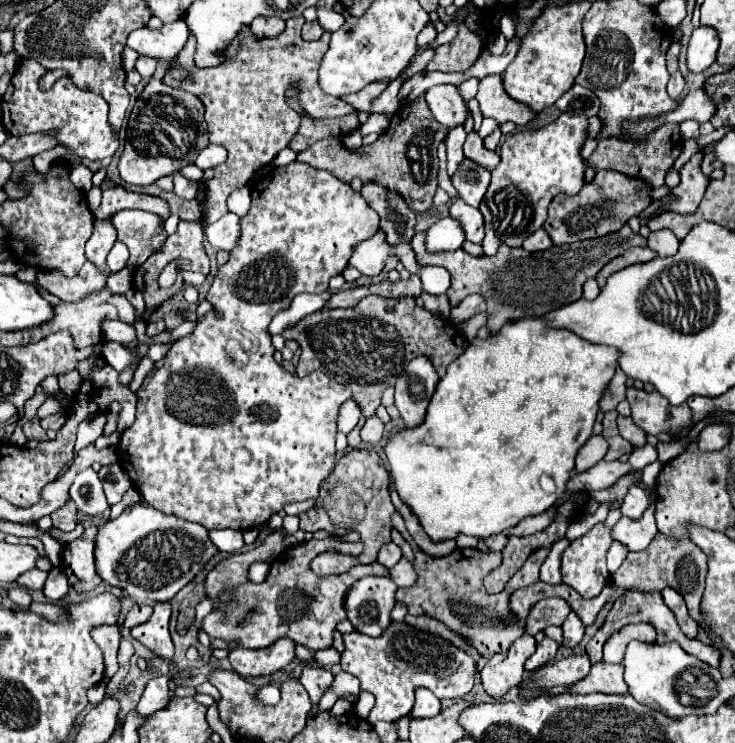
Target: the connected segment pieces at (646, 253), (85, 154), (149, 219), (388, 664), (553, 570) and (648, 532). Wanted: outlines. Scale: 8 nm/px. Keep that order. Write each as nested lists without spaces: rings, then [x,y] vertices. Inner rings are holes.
[[[632,248],[632,250],[628,250],[626,254],[622,254],[622,256],[614,258],[612,262],[608,262],[608,264],[600,270],[600,274],[596,276],[596,280],[598,280],[600,288],[604,288],[604,282],[606,282],[606,278],[608,278],[610,274],[614,274],[614,272],[626,268],[626,266],[632,266],[632,264],[650,262],[652,258],[656,258],[656,252],[654,252],[654,250],[650,250],[650,248]]]
[[[30,58],[20,60],[20,70],[16,70],[16,76],[12,76],[12,80],[10,80],[10,88],[2,96],[2,126],[6,128],[6,132],[12,136],[54,132],[56,144],[66,146],[76,158],[82,158],[82,160],[98,162],[98,160],[106,160],[106,158],[114,156],[114,152],[118,150],[118,140],[116,140],[116,130],[112,130],[112,126],[108,122],[108,104],[104,102],[104,98],[98,94],[76,88],[68,76],[58,78],[52,84],[52,88],[44,90],[38,86],[38,80],[44,74],[46,74],[46,68],[42,68],[36,60],[30,60]]]
[[[122,210],[120,214],[112,214],[108,218],[118,232],[118,240],[122,240],[131,253],[131,269],[134,270],[142,262],[146,262],[152,254],[160,252],[164,240],[168,238],[164,230],[164,218],[150,212],[140,210]]]
[[[390,622],[382,636],[370,638],[358,632],[344,634],[344,652],[340,654],[340,666],[344,672],[354,674],[360,680],[360,688],[374,694],[376,704],[368,718],[370,724],[384,720],[396,722],[410,714],[414,706],[414,690],[428,688],[436,698],[462,698],[476,682],[476,662],[452,642],[420,632],[406,622]]]
[[[566,538],[554,542],[548,558],[544,560],[544,564],[540,568],[540,582],[546,582],[546,584],[560,584],[562,582],[562,578],[560,578],[560,558],[562,558],[562,552],[566,550],[566,546],[568,546]]]
[[[654,504],[644,510],[644,514],[638,520],[632,518],[620,518],[616,526],[612,528],[612,538],[628,548],[628,552],[640,552],[644,550],[650,540],[656,536],[656,520],[654,520]]]

